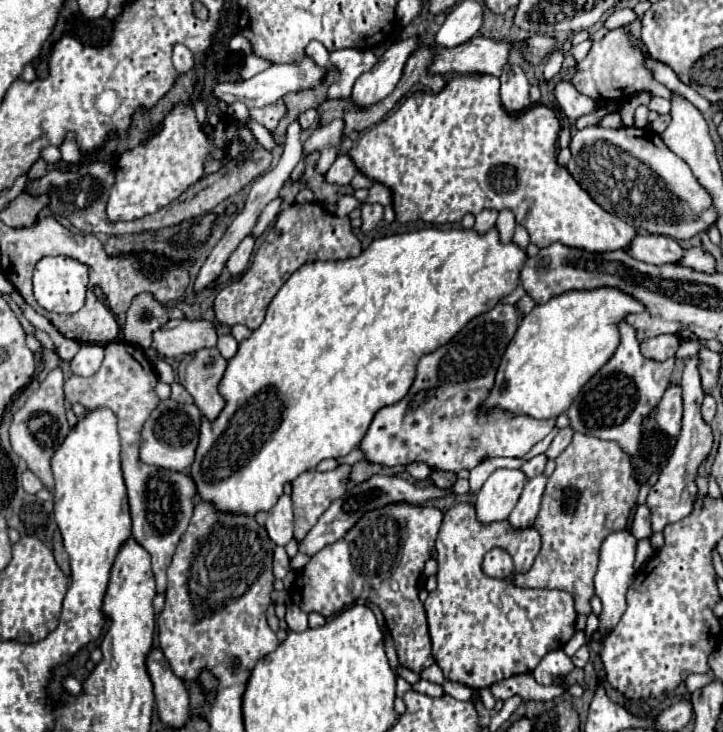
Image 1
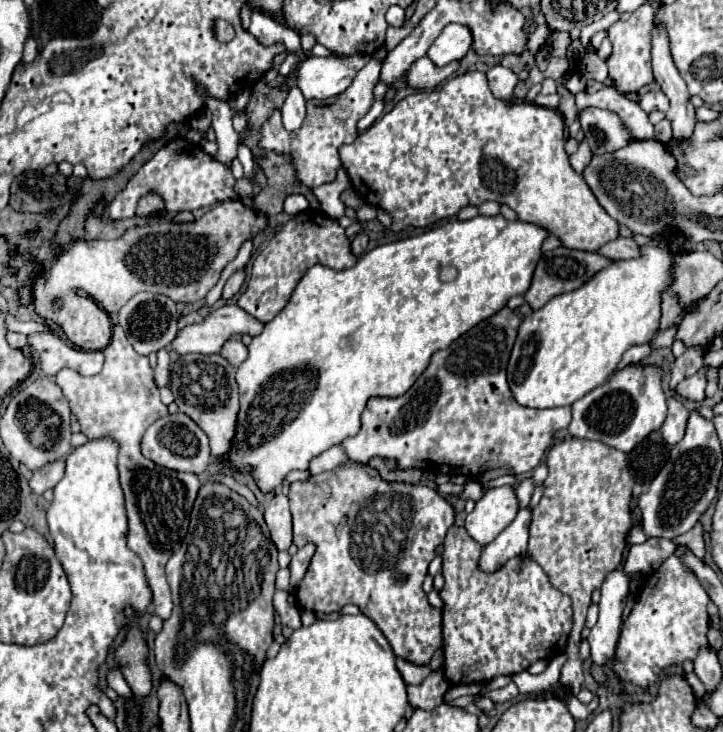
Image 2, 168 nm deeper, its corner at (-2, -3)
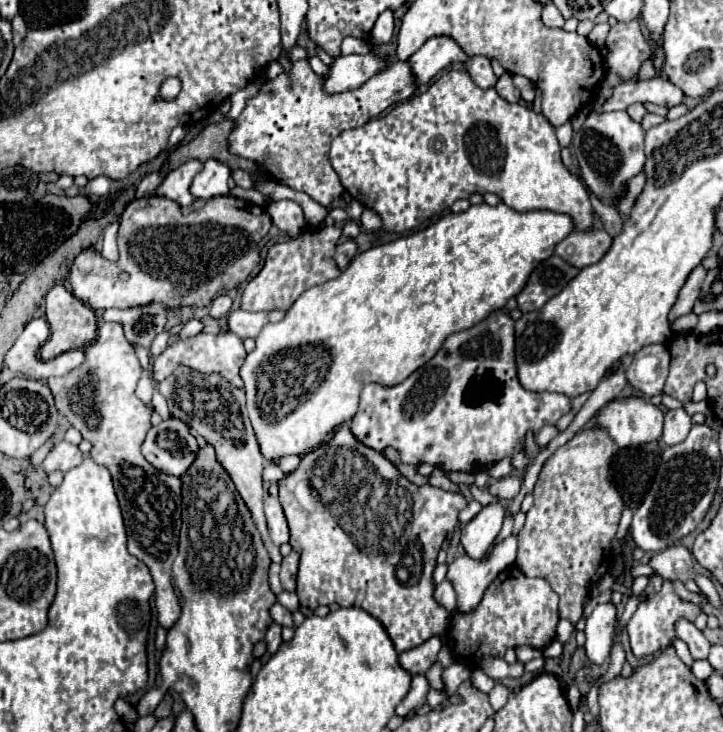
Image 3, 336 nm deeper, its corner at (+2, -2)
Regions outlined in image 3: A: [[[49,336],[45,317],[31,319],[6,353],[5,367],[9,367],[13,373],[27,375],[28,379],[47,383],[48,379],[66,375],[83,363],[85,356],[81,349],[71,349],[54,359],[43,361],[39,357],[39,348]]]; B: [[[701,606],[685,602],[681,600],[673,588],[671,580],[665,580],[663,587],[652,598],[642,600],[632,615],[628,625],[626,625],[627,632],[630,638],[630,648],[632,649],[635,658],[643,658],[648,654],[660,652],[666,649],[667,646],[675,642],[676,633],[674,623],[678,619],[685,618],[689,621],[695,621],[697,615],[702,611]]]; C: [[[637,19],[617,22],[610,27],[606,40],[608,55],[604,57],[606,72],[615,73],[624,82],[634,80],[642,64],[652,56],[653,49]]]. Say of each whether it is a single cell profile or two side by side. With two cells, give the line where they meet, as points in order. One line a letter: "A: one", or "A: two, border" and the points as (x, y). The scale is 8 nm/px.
A: one
B: one
C: one

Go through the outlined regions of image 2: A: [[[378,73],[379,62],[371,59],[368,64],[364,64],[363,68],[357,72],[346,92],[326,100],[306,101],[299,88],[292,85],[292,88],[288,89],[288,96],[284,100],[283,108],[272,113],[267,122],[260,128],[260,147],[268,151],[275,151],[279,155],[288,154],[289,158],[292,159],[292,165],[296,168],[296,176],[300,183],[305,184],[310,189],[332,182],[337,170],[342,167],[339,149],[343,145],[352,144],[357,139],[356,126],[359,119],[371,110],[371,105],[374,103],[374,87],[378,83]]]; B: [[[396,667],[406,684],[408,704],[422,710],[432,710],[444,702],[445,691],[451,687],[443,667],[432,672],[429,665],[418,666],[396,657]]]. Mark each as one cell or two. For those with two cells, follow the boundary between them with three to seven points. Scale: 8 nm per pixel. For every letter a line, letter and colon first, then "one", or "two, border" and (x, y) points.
A: two, border (306, 101), (302, 123), (293, 132), (288, 131), (282, 125), (280, 111)
B: two, border (432, 673), (420, 683), (406, 685)

